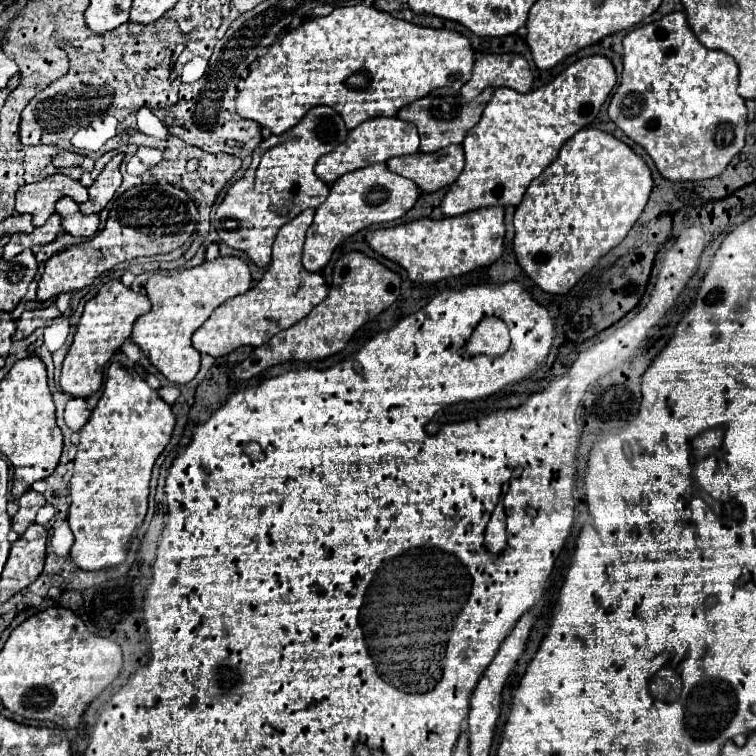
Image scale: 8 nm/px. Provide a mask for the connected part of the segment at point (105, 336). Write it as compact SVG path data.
M120 281L106 283L98 291L98 295L92 297L84 307L84 313L80 317L80 323L74 335L74 343L70 345L70 351L62 365L62 375L60 375L62 391L68 393L70 397L82 397L82 399L96 393L102 385L104 369L110 357L130 337L134 321L148 311L150 311L150 301L146 295L134 293L130 287L124 287Z

